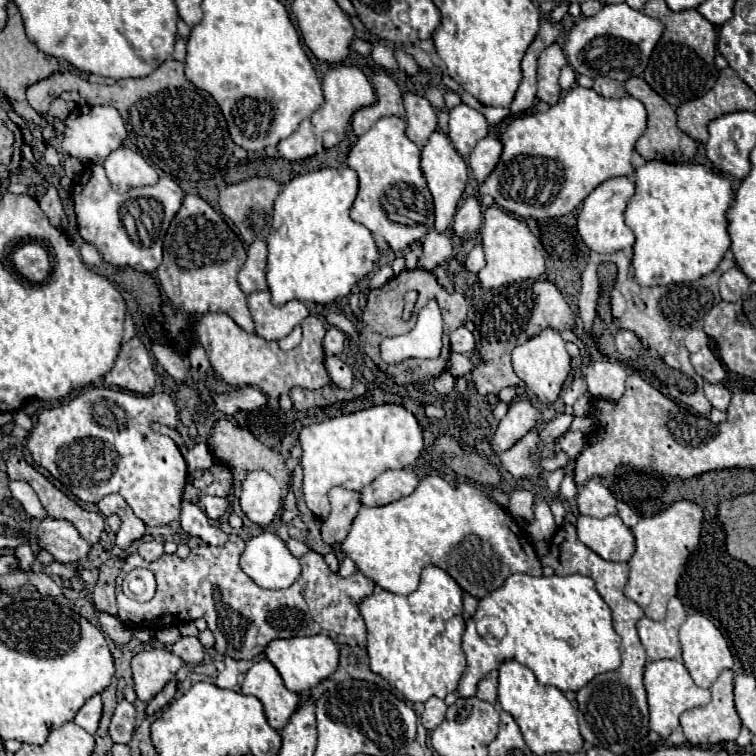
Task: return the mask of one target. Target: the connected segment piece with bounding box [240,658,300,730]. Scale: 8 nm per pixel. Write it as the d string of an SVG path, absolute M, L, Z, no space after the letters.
M264 658L250 666L240 692L256 696L262 702L266 720L274 730L280 730L288 722L300 700L296 692L290 692L284 686L278 670Z

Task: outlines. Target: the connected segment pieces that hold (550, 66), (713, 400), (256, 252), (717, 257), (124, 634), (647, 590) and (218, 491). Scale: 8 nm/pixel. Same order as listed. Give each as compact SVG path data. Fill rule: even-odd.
M558 44L548 46L538 58L538 100L554 106L560 100L560 84L558 76L562 66L566 64L566 56Z
M704 384L704 394L716 410L726 410L730 404L730 392L722 384Z
M256 240L248 246L248 258L238 272L238 286L242 288L244 294L268 288L264 266L266 266L266 242Z
M650 160L636 168L636 192L624 218L634 232L634 278L640 286L692 282L716 270L730 248L726 210L732 204L730 180L702 164L668 164Z
M96 610L96 618L98 618L98 626L100 626L116 644L126 644L126 642L130 642L132 630L130 630L128 626L120 624L114 616Z
M674 502L660 514L642 518L632 534L636 538L636 552L630 558L630 578L624 586L624 594L634 600L648 618L664 620L666 602L676 594L678 578L684 570L686 558L696 550L702 530L702 508L694 502Z
M214 468L214 482L204 490L204 494L212 494L212 496L228 496L230 488L232 488L232 476L226 468Z

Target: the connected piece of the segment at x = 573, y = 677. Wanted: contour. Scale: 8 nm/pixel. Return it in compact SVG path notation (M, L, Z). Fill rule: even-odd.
M512 574L504 584L492 590L478 602L476 614L466 620L466 632L462 636L462 650L466 654L468 666L458 684L458 694L464 698L474 696L478 682L492 670L496 670L506 660L516 660L528 666L540 684L554 686L562 692L580 690L594 676L616 670L620 666L620 636L612 628L612 612L602 596L596 592L592 578L584 574L572 576L530 576L530 574ZM482 616L498 616L506 626L506 636L498 644L488 644L476 630L476 620Z

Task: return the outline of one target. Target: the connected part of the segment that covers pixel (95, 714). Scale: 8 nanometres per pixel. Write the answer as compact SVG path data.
M92 696L86 700L86 704L78 710L74 722L78 726L82 726L86 732L94 734L98 730L98 722L100 722L100 716L102 716L102 700L100 696Z

